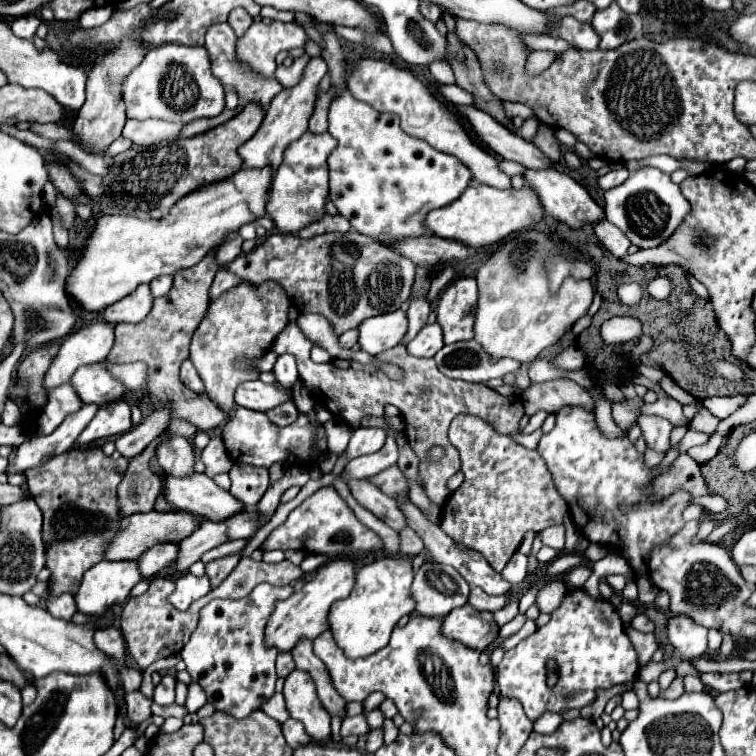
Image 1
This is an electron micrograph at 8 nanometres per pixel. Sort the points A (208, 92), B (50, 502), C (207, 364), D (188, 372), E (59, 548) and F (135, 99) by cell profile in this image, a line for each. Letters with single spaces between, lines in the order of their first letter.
A F
B E
C
D

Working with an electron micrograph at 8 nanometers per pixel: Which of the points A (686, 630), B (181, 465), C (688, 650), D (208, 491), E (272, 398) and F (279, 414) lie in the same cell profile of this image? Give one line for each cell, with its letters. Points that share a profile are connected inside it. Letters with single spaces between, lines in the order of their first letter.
A C
B
D
E
F

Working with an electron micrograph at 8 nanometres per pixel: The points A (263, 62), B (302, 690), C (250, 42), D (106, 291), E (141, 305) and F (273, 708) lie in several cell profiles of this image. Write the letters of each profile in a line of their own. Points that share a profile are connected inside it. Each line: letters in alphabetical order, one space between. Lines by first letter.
A C
B
D
E
F

